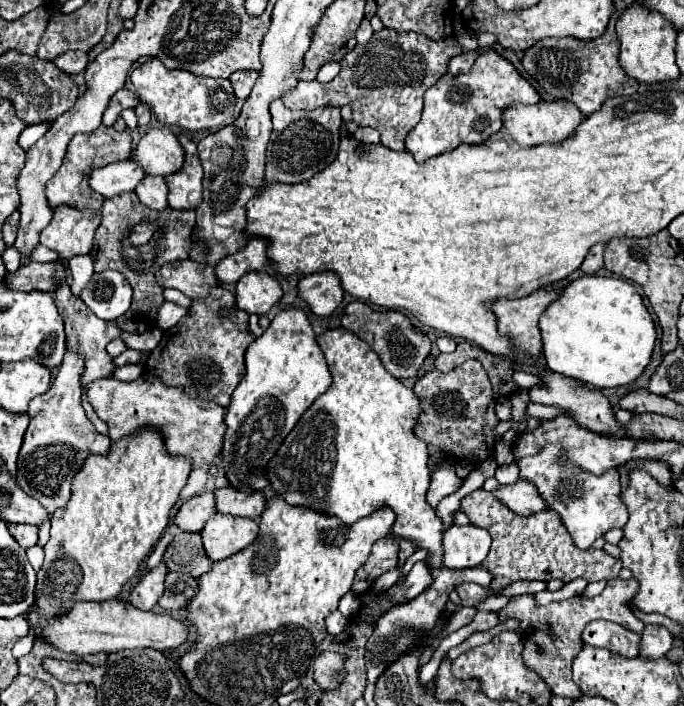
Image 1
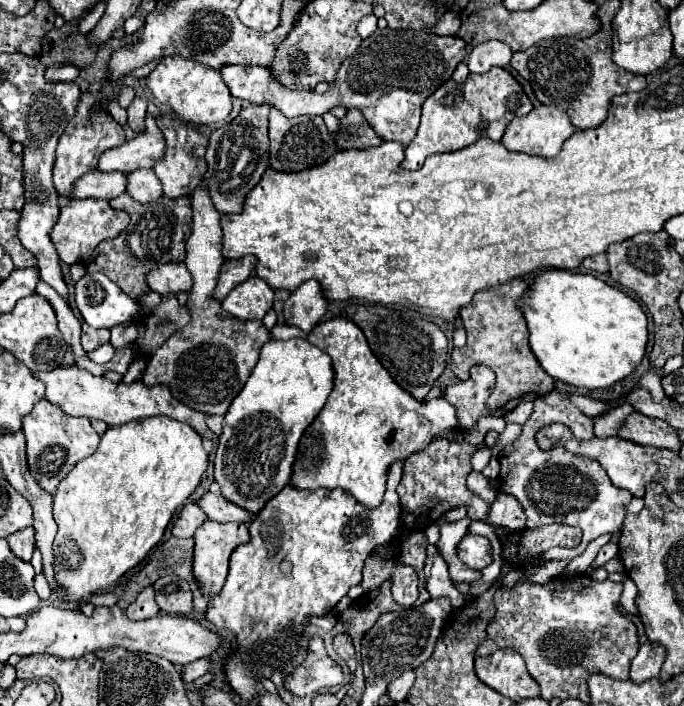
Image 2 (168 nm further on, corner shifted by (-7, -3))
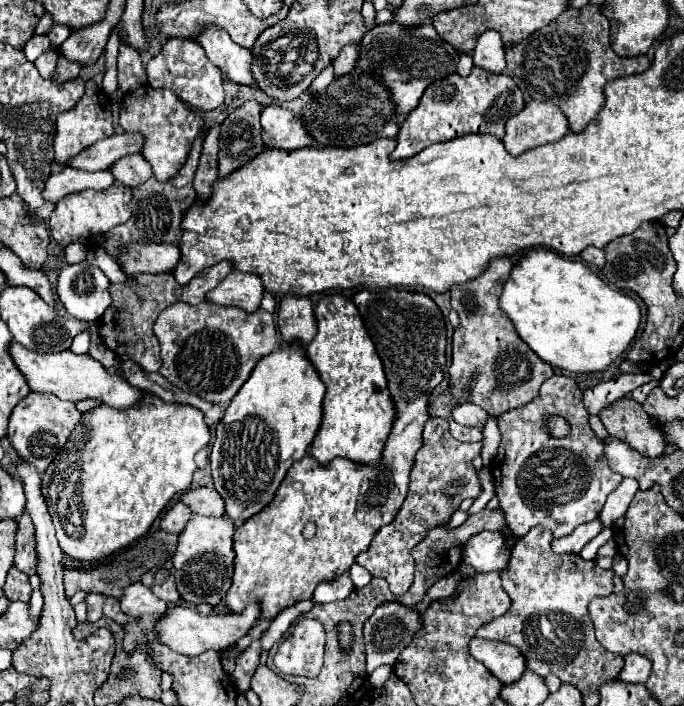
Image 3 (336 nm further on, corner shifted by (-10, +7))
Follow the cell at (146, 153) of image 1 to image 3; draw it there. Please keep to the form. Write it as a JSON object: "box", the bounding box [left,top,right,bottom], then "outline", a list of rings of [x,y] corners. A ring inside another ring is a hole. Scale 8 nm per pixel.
{"box":[68,134,144,170],"outline":[[[118,134],[118,136],[110,136],[104,138],[100,142],[96,142],[96,146],[90,146],[88,150],[82,150],[76,158],[72,158],[72,162],[68,162],[68,166],[80,168],[80,170],[108,170],[112,166],[112,162],[118,162],[120,158],[140,152],[140,148],[144,146],[144,136],[142,134]]]}

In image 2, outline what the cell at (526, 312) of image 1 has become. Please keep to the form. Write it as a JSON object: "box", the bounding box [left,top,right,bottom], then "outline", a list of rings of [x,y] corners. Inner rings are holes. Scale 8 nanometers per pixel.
{"box":[451,278,555,416],"outline":[[[515,278],[497,288],[485,288],[477,292],[477,296],[473,296],[473,300],[461,308],[467,344],[463,348],[453,348],[451,370],[459,380],[465,380],[469,376],[469,368],[475,364],[485,364],[495,372],[495,388],[487,400],[487,408],[493,412],[493,416],[501,416],[519,402],[535,400],[537,396],[555,388],[555,380],[541,368],[529,348],[527,324],[517,308],[517,300],[525,290],[527,284],[521,278]]]}

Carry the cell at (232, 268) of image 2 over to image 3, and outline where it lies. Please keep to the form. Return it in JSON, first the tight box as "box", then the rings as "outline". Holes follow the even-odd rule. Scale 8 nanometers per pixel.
{"box":[102,260,234,372],"outline":[[[222,260],[206,270],[202,270],[200,274],[196,274],[188,286],[180,286],[172,274],[138,274],[138,286],[126,286],[126,284],[112,284],[112,306],[110,310],[106,310],[102,324],[104,324],[104,344],[116,352],[118,356],[128,354],[130,360],[134,360],[136,364],[140,364],[146,372],[158,372],[158,368],[162,366],[160,360],[160,342],[152,330],[158,314],[162,310],[166,310],[170,304],[174,302],[186,302],[186,304],[200,304],[206,294],[216,288],[230,272],[234,270],[230,260]]]}

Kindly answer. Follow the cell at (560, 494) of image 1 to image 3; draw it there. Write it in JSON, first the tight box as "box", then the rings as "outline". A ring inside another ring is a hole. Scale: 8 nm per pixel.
{"box":[490,376,622,538],"outline":[[[568,376],[548,378],[542,384],[540,394],[534,398],[534,402],[530,402],[522,408],[516,408],[516,410],[508,410],[500,416],[502,444],[498,448],[498,454],[494,456],[494,464],[490,464],[490,468],[494,472],[492,476],[494,476],[496,494],[500,498],[500,508],[506,512],[506,518],[508,518],[508,528],[514,534],[518,534],[520,538],[524,534],[528,534],[528,530],[532,530],[534,526],[548,528],[554,534],[554,538],[572,534],[580,524],[596,520],[600,510],[604,508],[608,494],[620,486],[622,476],[608,468],[606,458],[604,458],[604,444],[592,432],[592,428],[588,424],[588,416],[590,414],[586,412],[586,408],[582,404],[582,390]],[[544,414],[560,414],[560,416],[568,418],[568,422],[572,426],[570,436],[562,438],[562,440],[550,438],[548,432],[544,430]]]}

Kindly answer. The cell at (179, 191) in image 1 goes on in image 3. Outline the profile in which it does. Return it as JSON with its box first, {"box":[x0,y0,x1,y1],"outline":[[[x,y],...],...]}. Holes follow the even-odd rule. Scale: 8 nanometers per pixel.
{"box":[120,84,204,182],"outline":[[[142,84],[138,90],[132,90],[124,96],[120,104],[120,124],[126,132],[140,132],[146,138],[142,148],[144,158],[150,162],[154,170],[154,178],[160,182],[168,182],[178,174],[178,170],[186,164],[192,142],[204,134],[204,120],[198,112],[190,110],[172,90],[150,88]]]}

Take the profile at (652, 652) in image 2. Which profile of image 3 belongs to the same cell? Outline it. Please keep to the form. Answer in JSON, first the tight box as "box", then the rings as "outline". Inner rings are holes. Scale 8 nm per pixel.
{"box":[618,652,652,684],"outline":[[[636,652],[626,654],[624,660],[626,660],[626,664],[624,664],[624,668],[622,668],[618,678],[624,680],[624,682],[632,682],[632,684],[638,684],[638,682],[644,684],[648,680],[648,676],[650,676],[652,660],[648,660],[642,654],[636,654]]]}

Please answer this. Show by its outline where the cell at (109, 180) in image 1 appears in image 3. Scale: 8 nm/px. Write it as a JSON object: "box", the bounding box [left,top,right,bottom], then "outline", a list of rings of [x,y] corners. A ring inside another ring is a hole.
{"box":[44,166,116,202],"outline":[[[66,166],[60,172],[58,170],[52,172],[52,178],[48,178],[48,182],[46,182],[44,196],[50,202],[60,202],[68,194],[82,192],[86,188],[92,188],[92,190],[110,188],[114,180],[116,178],[114,178],[114,174],[110,170],[104,170],[104,172],[86,172],[86,170],[78,170],[78,168]]]}

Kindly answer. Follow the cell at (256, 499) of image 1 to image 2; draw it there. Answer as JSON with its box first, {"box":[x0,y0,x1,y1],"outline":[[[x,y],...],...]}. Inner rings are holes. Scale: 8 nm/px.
{"box":[199,494,253,522],"outline":[[[203,494],[199,498],[199,508],[205,512],[207,520],[215,520],[215,522],[247,522],[253,518],[253,514],[249,514],[247,510],[231,504],[229,500],[225,500],[221,494]]]}

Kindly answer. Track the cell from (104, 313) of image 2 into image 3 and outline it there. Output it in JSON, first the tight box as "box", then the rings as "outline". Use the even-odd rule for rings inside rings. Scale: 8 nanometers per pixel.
{"box":[56,262,112,322],"outline":[[[88,262],[66,266],[58,276],[56,292],[64,308],[84,322],[100,320],[112,304],[108,276]]]}

